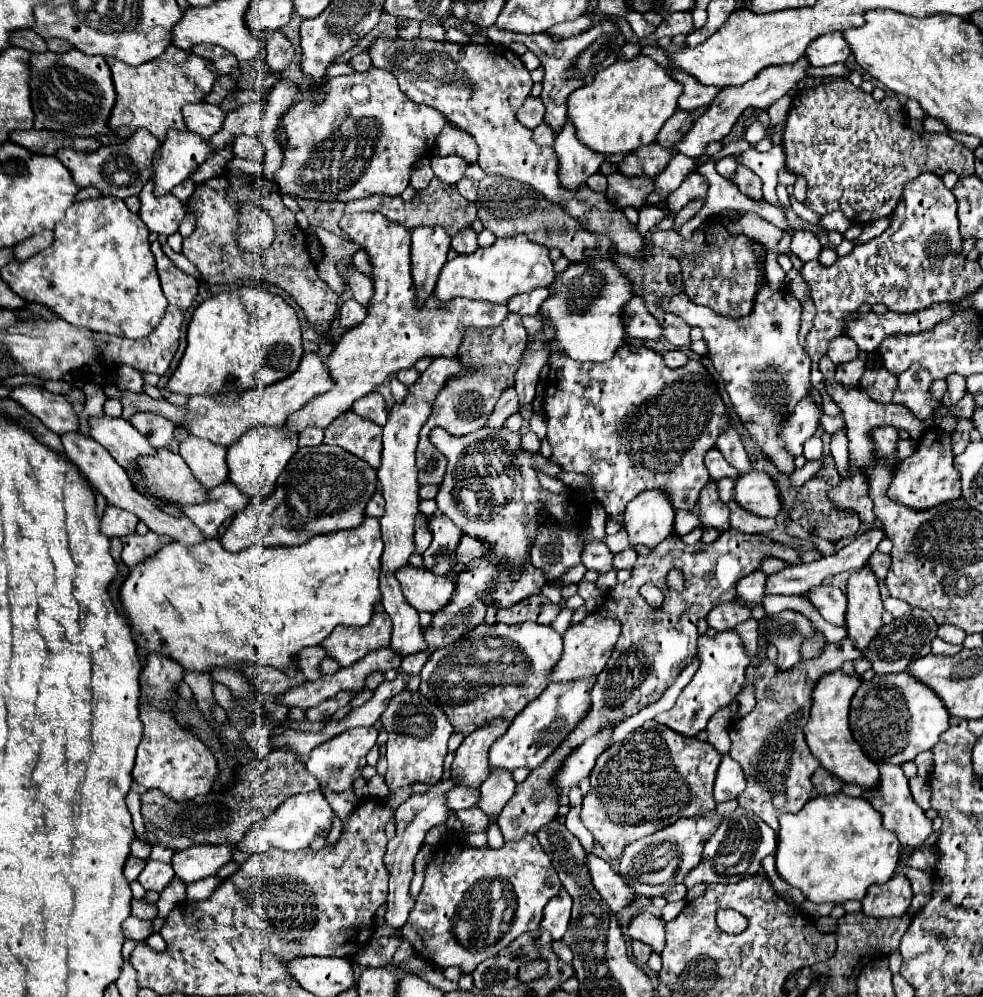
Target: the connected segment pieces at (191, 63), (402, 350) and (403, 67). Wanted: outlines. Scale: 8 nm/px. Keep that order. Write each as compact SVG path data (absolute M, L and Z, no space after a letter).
M168 45L168 53L144 63L144 65L128 65L116 57L106 59L114 87L116 87L116 105L112 109L110 127L116 129L120 137L132 135L138 127L148 129L160 141L166 139L168 129L186 129L182 107L186 103L200 103L212 91L216 79L220 77L212 71L206 59L200 59L192 51L184 51L176 45Z
M366 213L362 219L348 219L348 215L344 215L340 227L368 253L374 295L366 319L354 329L348 329L330 355L328 369L336 385L288 417L286 429L294 433L300 433L300 429L306 429L308 425L326 429L340 413L348 411L356 399L372 393L374 385L380 385L388 375L394 375L400 369L414 367L422 357L458 357L466 329L490 329L500 325L508 315L506 305L462 297L444 305L428 299L424 301L424 307L418 307L410 261L410 231L406 227L390 227L390 221L380 213Z
M382 37L370 45L370 57L372 65L396 73L404 95L416 103L440 109L452 125L476 139L480 147L478 165L486 175L502 175L532 185L548 201L560 205L570 217L574 217L582 229L610 237L618 253L636 259L644 257L642 251L646 249L646 239L638 233L638 227L626 219L624 209L608 199L606 191L592 191L588 183L580 185L580 189L562 187L556 151L538 145L532 139L532 129L520 125L516 111L530 95L532 79L520 57L508 47L494 43L456 45L448 41Z

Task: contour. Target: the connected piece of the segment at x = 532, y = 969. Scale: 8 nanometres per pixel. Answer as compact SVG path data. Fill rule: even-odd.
M534 959L534 961L528 961L526 965L522 965L518 969L518 981L536 981L540 977L544 977L548 971L548 961L546 959Z

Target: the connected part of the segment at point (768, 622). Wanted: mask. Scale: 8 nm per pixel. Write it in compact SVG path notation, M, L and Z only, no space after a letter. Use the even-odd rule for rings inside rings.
M782 611L776 615L766 615L758 621L758 633L766 637L768 643L776 645L778 669L792 669L800 661L800 647L806 639L812 639L816 629L812 621L798 611Z

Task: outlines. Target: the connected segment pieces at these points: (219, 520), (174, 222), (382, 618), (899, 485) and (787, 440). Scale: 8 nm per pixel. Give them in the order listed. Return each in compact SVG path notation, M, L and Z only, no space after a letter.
M226 481L210 491L206 503L184 505L188 519L204 533L204 537L218 537L218 527L228 519L250 505L254 499L242 493L232 481Z
M152 181L144 185L138 197L142 203L138 215L150 231L164 235L172 235L178 231L178 225L186 215L186 205L178 197L174 197L172 193L156 197Z
M374 613L370 623L364 627L338 625L332 635L328 635L320 647L338 661L342 667L352 665L354 661L366 657L370 651L390 645L392 621L388 613Z
M928 427L918 443L916 453L898 463L892 485L888 489L888 497L912 509L928 509L944 501L952 501L960 495L962 495L962 485L960 485L960 471L954 467L952 437L950 433L944 433L938 427Z
M810 395L796 403L796 409L780 425L780 439L784 441L786 451L790 455L794 455L794 457L802 455L802 445L808 437L814 435L814 431L818 427L818 417L820 417L820 413L818 413L814 401L810 399Z

